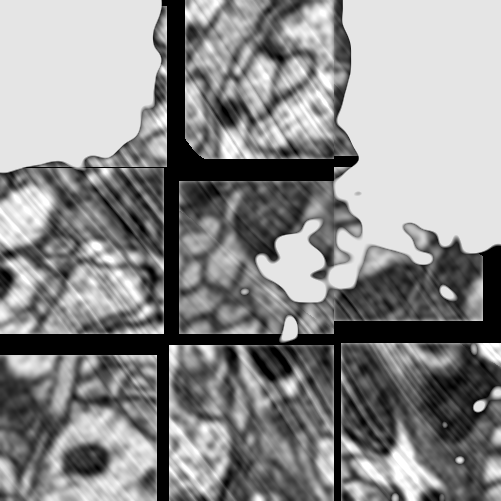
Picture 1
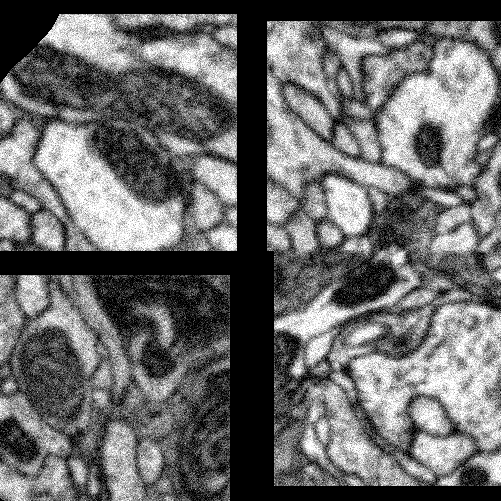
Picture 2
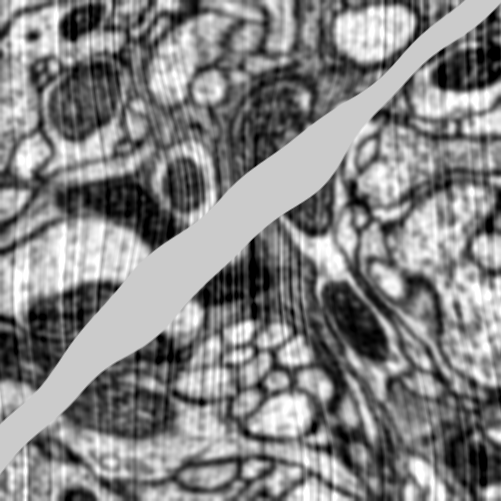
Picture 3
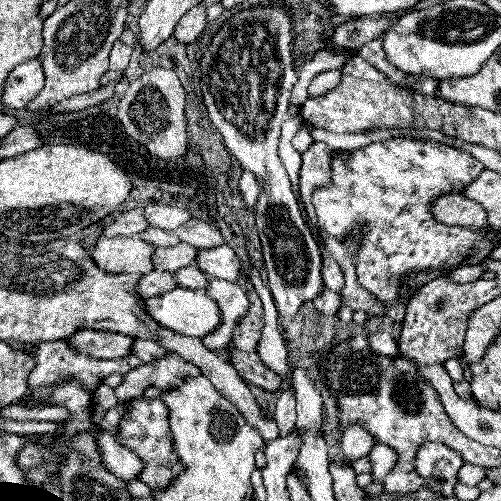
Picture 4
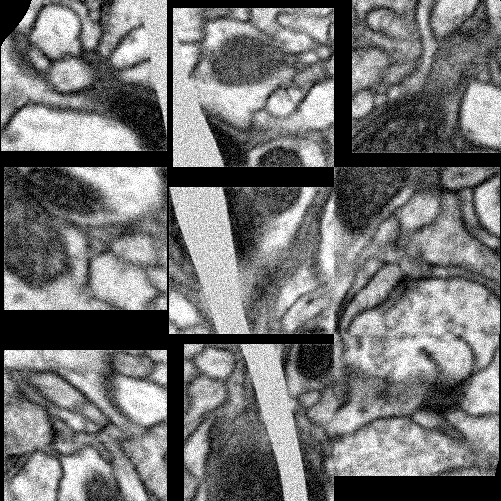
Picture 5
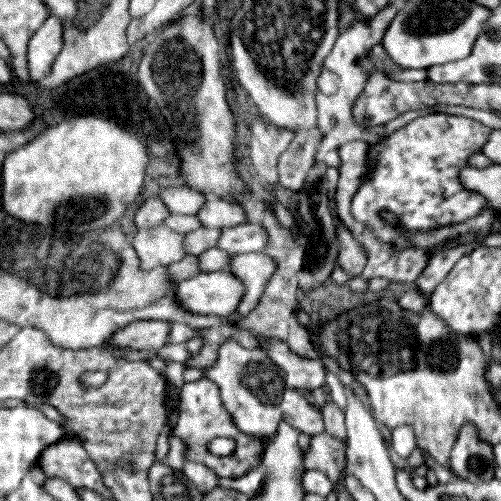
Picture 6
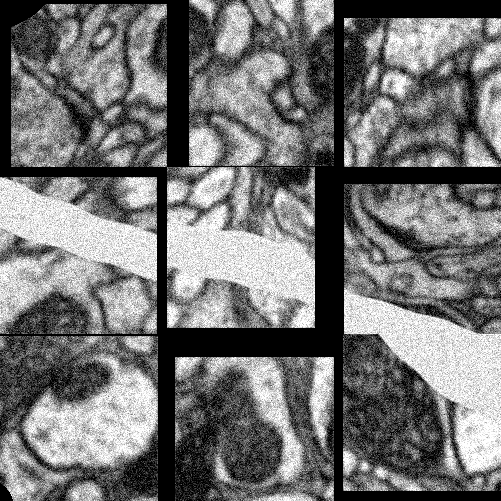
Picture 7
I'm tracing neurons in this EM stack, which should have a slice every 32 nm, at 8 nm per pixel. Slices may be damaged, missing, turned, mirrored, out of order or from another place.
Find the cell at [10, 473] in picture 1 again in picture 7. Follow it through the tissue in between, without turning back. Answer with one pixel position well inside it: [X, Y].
[256, 4]

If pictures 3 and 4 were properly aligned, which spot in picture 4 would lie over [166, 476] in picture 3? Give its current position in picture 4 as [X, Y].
[64, 336]

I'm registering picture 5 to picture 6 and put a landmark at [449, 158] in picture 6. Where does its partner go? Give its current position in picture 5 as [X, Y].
[467, 332]

